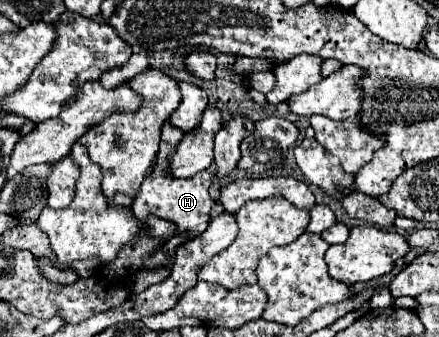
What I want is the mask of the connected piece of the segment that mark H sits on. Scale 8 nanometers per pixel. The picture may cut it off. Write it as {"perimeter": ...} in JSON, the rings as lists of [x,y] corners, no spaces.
{"perimeter":[[[164,123],[162,143],[160,143],[160,151],[158,151],[154,169],[144,179],[138,195],[134,197],[132,211],[140,221],[146,219],[148,215],[156,215],[156,217],[174,221],[180,233],[190,231],[190,233],[194,233],[192,237],[196,237],[208,227],[208,221],[210,221],[210,207],[212,207],[212,199],[208,195],[208,187],[212,183],[210,171],[208,169],[200,171],[198,175],[194,175],[190,179],[170,179],[170,175],[166,175],[166,171],[162,171],[162,167],[166,167],[166,159],[170,159],[170,155],[174,155],[174,147],[178,147],[178,143],[182,141],[182,135],[184,135],[182,131],[178,131],[176,127]]]}

